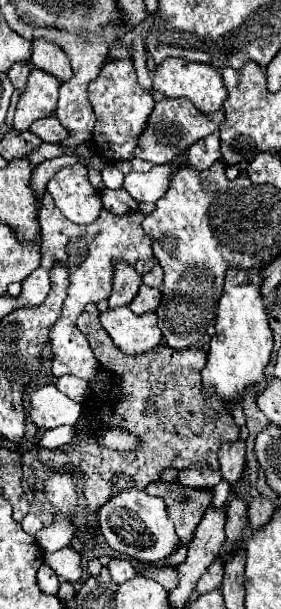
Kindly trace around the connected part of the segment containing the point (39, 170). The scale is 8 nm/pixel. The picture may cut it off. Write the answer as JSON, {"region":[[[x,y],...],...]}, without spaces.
{"region":[[[56,156],[52,160],[44,160],[42,164],[34,166],[32,170],[32,176],[30,176],[30,186],[34,188],[34,196],[36,196],[36,202],[40,204],[42,202],[42,196],[46,194],[46,184],[48,180],[54,176],[54,172],[66,164],[72,164],[72,162],[78,162],[76,156]]]}

